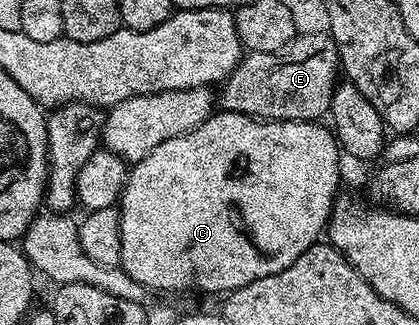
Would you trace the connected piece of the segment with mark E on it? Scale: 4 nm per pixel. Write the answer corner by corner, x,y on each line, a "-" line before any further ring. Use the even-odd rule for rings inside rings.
324,31
301,32
276,51
245,52
234,71
222,82
222,88
219,90
221,93
218,93
218,105
221,110
258,117
262,121
320,121
330,107
330,99
332,92
336,90
340,72
340,56
331,36

